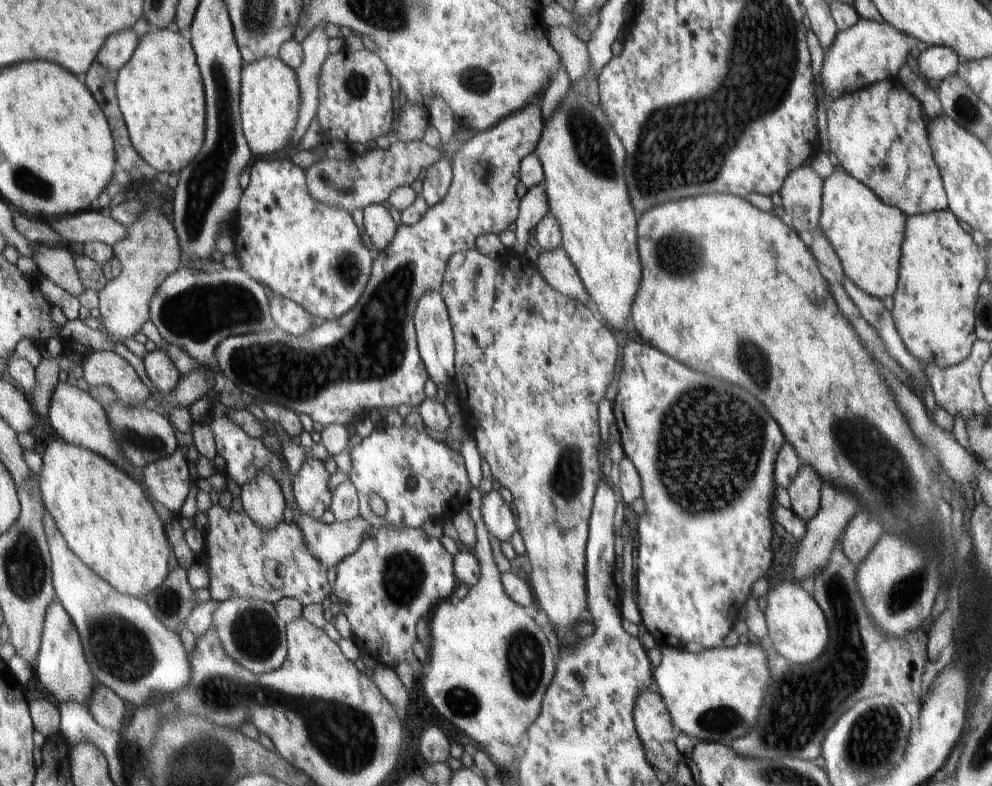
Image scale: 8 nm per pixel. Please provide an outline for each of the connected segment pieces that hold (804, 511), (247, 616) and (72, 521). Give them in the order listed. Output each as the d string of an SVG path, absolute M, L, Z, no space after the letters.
M801 464L798 474L788 485L787 491L791 498L792 510L804 522L812 520L820 510L823 483L812 467Z
M232 597L218 603L213 614L213 626L224 650L250 672L261 675L278 670L284 664L287 657L287 623L278 616L272 603Z
M52 438L45 443L42 455L42 472L38 480L41 500L76 556L122 594L143 599L158 588L170 570L170 546L163 522L140 484L98 453L71 445L60 438Z

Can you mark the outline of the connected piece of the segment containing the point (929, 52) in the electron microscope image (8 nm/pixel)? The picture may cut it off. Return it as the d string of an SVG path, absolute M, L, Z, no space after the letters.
M928 46L917 58L918 70L928 81L944 80L944 77L956 73L959 56L945 46Z

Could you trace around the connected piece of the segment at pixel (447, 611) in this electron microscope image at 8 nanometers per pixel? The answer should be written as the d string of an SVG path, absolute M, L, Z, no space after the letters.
M480 515L473 521L477 532L474 555L479 559L481 574L463 600L446 600L433 608L429 661L422 670L421 683L436 710L478 744L488 746L491 740L498 739L517 748L524 744L528 727L540 714L543 696L555 673L554 654L534 618L506 594L492 556L489 532Z

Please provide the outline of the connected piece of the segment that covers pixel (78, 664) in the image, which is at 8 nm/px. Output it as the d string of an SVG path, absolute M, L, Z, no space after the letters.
M59 600L50 603L46 609L41 645L33 671L35 678L56 697L58 702L79 702L87 708L97 682L86 662L78 629Z

